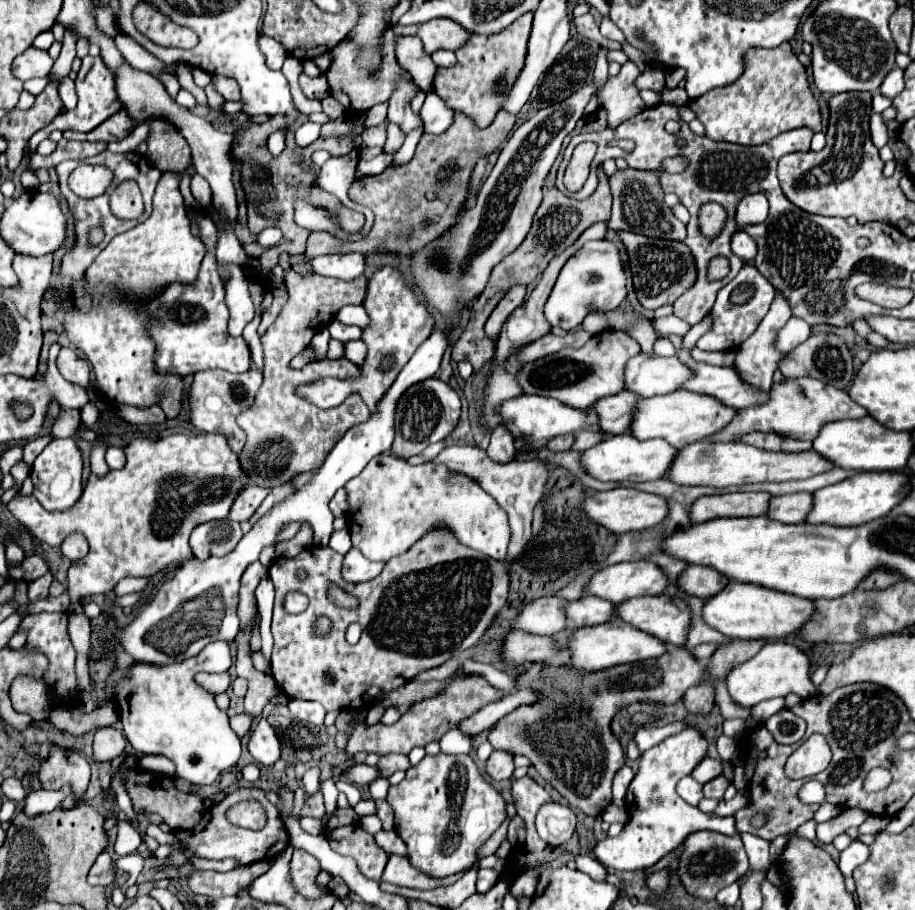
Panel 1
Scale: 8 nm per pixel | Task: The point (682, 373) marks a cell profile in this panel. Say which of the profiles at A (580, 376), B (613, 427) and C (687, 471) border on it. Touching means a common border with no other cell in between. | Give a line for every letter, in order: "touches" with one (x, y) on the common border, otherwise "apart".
A: touches (625, 367)
B: touches (634, 392)
C: apart

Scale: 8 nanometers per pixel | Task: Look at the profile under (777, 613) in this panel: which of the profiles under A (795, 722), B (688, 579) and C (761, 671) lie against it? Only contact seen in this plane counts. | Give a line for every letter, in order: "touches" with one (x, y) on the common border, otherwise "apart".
A: apart
B: touches (719, 591)
C: touches (776, 639)

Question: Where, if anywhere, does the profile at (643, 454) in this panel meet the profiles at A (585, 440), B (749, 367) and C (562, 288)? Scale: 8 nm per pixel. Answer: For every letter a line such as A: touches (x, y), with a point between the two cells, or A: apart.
A: touches (595, 444)
B: apart
C: apart

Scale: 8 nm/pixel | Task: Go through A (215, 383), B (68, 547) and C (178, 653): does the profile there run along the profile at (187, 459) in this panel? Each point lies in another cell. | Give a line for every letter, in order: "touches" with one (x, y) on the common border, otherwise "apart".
A: touches (224, 437)
B: touches (86, 541)
C: touches (185, 561)

